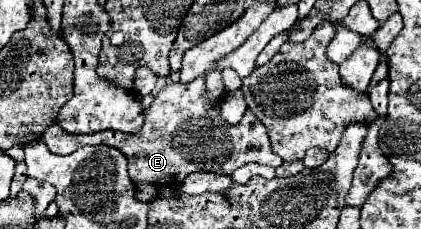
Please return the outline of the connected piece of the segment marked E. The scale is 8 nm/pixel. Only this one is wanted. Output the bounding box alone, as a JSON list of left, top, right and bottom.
[42,78,282,186]

